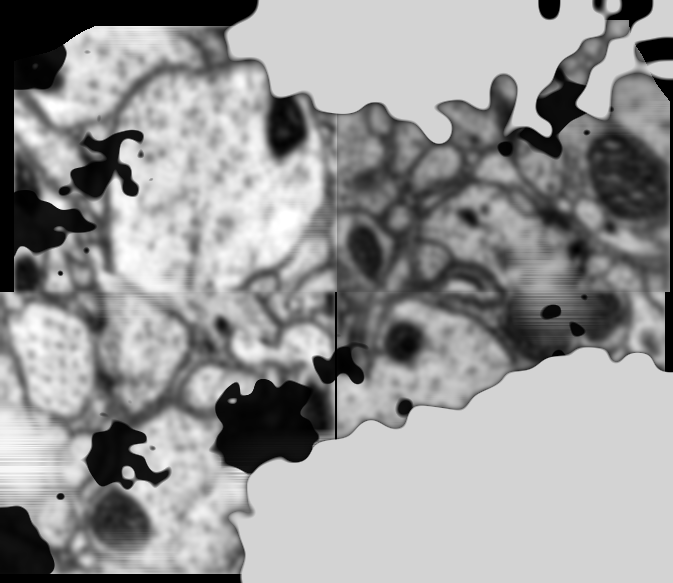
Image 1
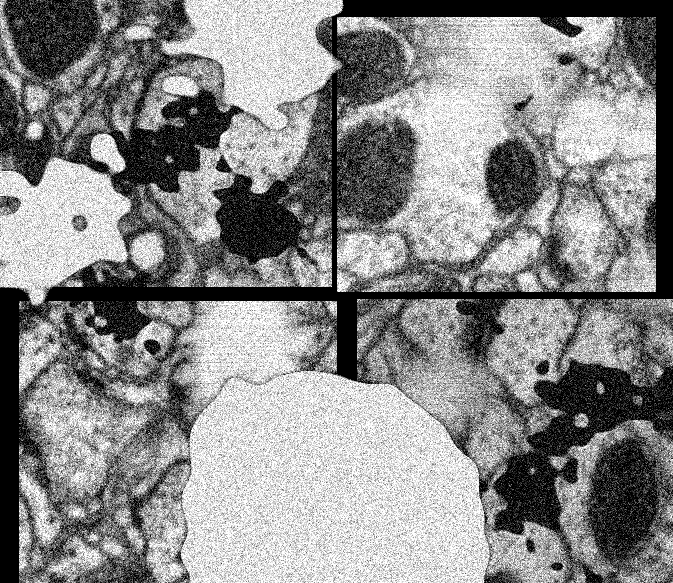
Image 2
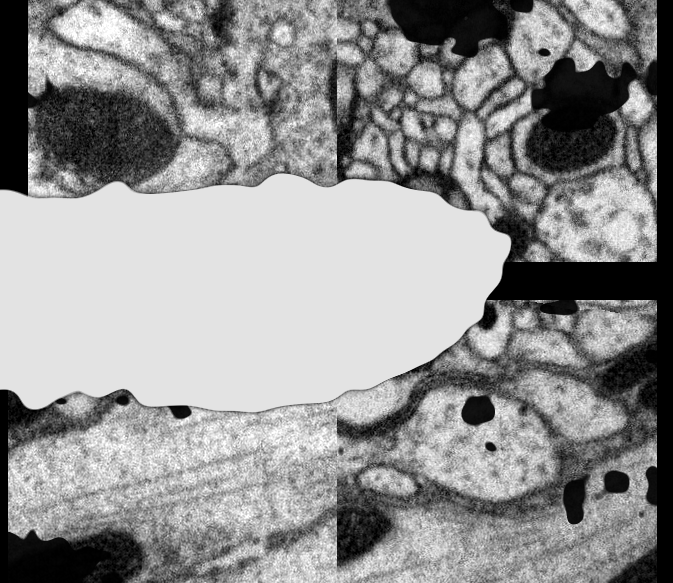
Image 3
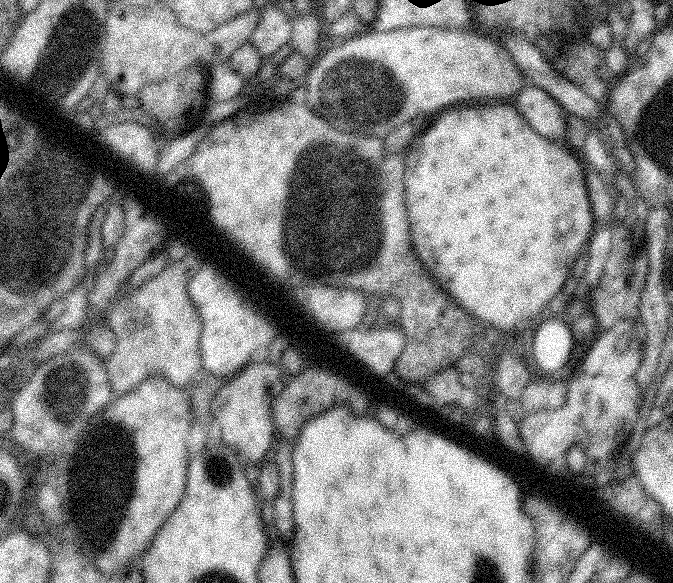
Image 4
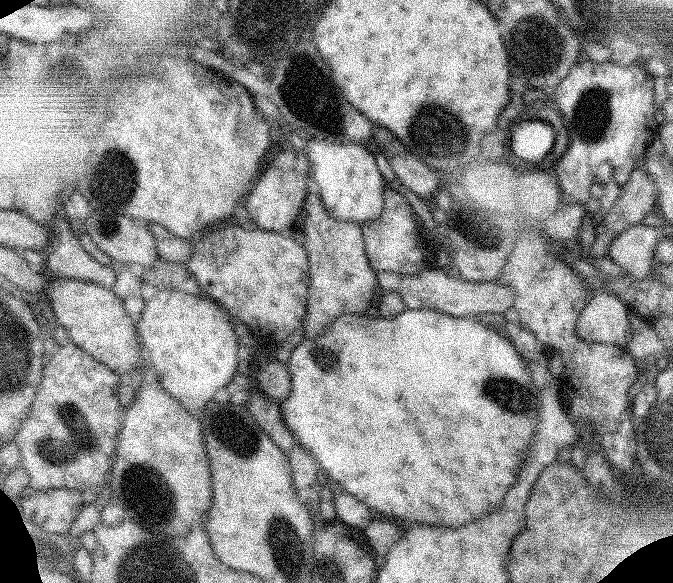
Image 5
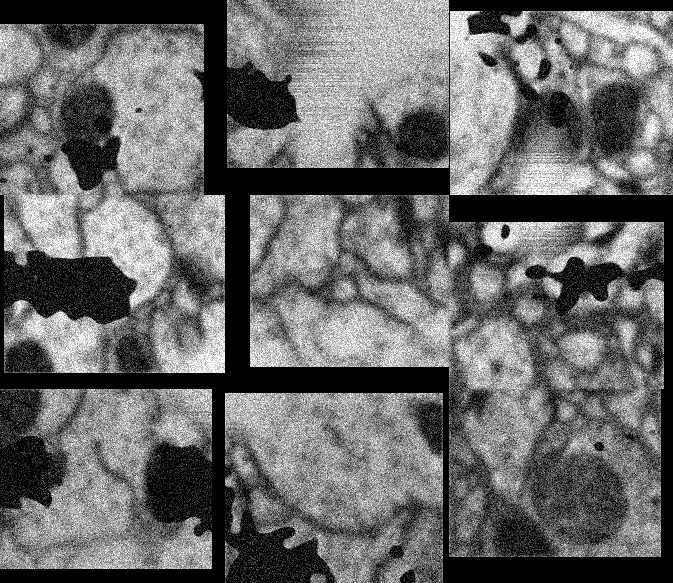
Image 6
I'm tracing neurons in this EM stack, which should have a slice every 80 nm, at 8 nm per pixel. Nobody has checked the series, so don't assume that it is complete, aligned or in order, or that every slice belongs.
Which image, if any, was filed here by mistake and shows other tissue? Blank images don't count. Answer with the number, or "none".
3

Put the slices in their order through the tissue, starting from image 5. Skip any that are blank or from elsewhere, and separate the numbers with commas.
5, 6, 1, 2, 4

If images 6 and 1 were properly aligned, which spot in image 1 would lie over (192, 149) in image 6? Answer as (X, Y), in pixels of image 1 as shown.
(196, 450)

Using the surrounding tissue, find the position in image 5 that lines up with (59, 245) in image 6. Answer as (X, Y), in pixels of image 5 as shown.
(131, 360)

